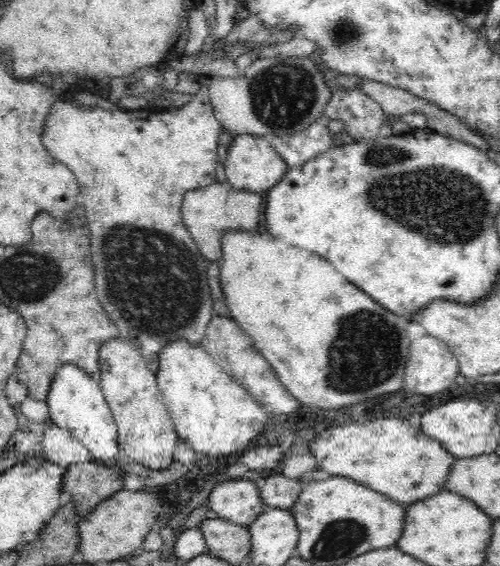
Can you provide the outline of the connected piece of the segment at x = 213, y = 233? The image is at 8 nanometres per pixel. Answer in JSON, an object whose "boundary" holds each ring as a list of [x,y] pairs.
{"boundary":[[[227,181],[214,182],[209,186],[188,190],[181,207],[181,216],[192,239],[200,247],[202,255],[210,261],[222,257],[221,235],[226,230],[256,231],[262,207],[262,194],[238,191]]]}

